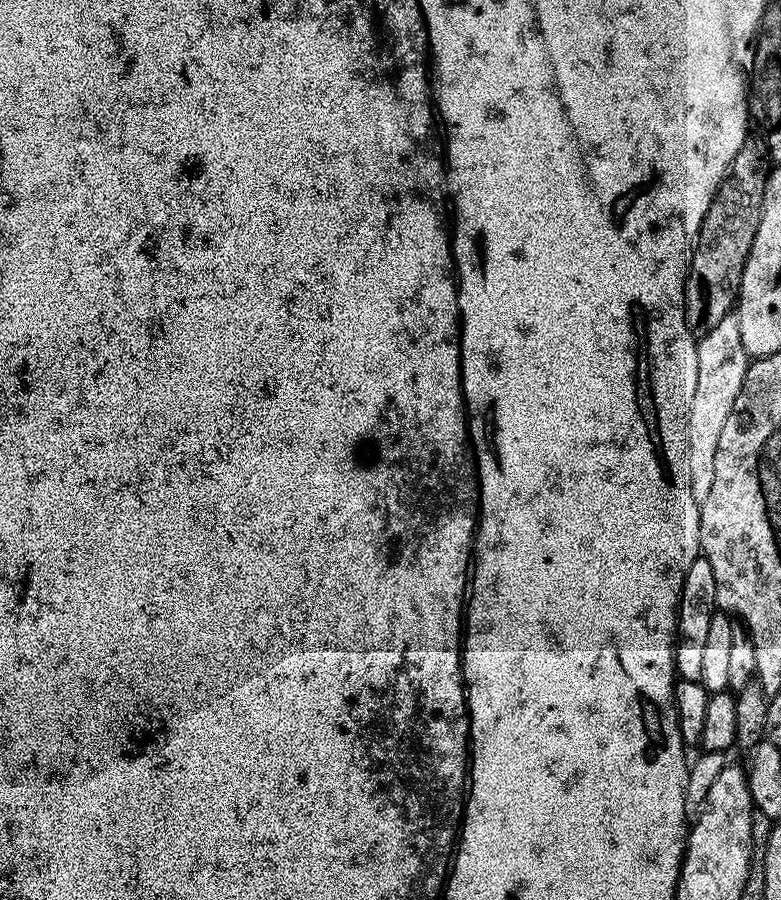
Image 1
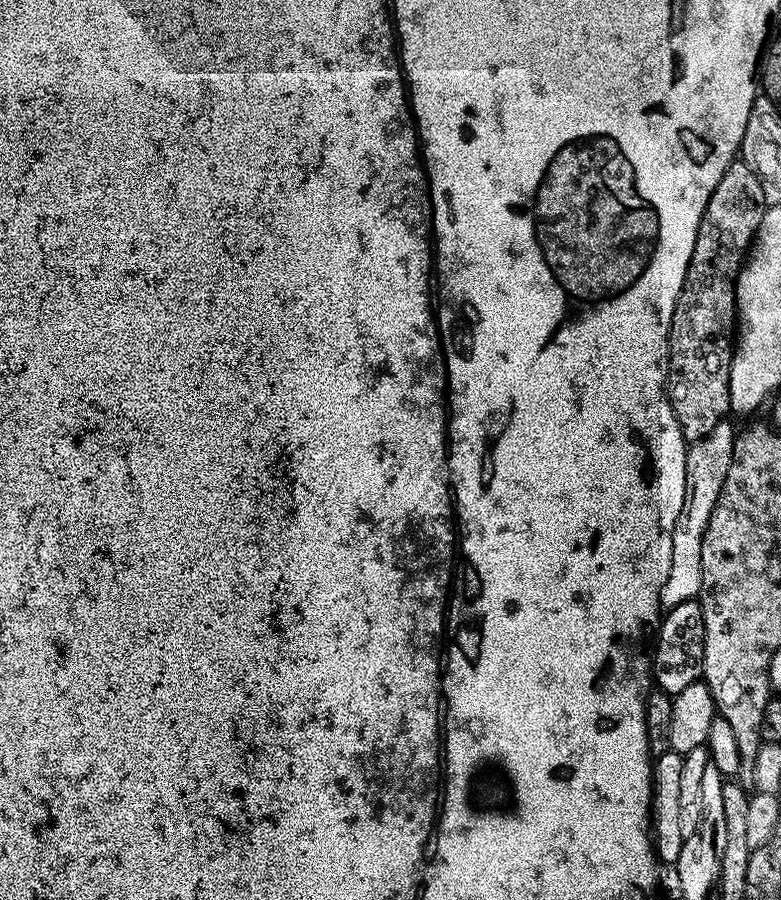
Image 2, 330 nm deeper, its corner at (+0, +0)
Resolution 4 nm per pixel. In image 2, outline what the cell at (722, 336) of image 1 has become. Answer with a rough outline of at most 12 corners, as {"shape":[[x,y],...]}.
{"shape":[[727,419],[687,445],[665,609],[697,599],[702,538],[737,429]]}

